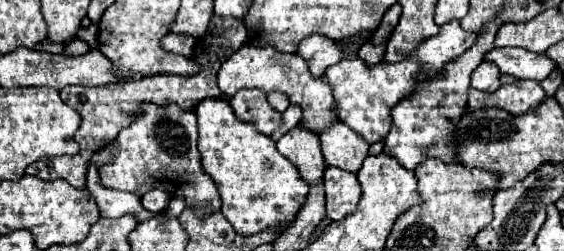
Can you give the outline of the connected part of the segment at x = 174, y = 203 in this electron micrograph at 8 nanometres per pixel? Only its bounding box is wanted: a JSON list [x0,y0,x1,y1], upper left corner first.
[165,197,185,218]

